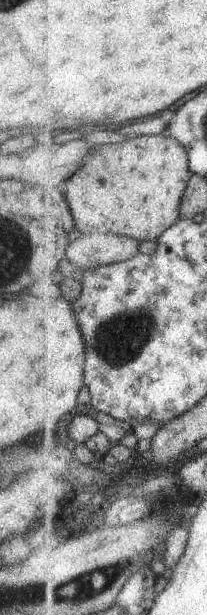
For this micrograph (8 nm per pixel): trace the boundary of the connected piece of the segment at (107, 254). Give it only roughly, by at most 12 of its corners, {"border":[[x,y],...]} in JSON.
{"border":[[77,233],[66,258],[93,270],[133,258],[130,236]]}

